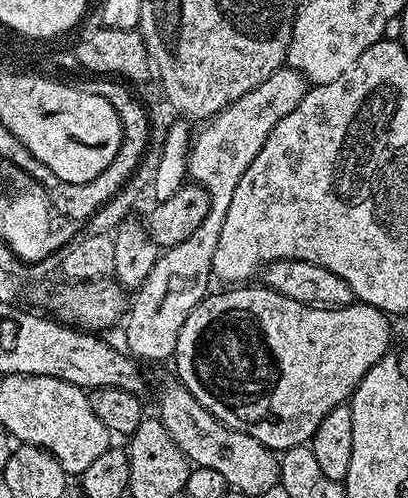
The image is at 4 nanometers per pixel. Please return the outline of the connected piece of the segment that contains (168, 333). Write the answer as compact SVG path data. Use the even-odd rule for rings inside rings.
M282 67L276 69L273 74L267 79L263 79L263 83L259 83L259 87L255 87L247 95L243 95L239 99L235 99L235 103L231 103L224 111L217 114L208 122L209 125L201 134L196 134L196 137L192 140L189 149L189 164L187 166L187 177L190 182L201 185L209 196L209 214L203 219L203 223L199 223L199 227L195 230L191 236L187 239L183 239L183 243L179 243L173 249L166 249L160 254L155 263L155 267L151 267L151 275L147 275L147 279L141 284L140 287L132 294L131 300L127 305L127 316L124 318L123 326L125 325L125 345L124 348L128 350L132 356L145 361L165 361L170 360L173 357L175 347L179 343L179 331L183 331L183 323L187 323L187 315L192 309L197 306L200 301L207 296L210 292L211 286L209 281L213 277L213 260L215 259L215 243L219 243L219 231L223 231L223 219L227 215L227 207L231 207L231 195L235 195L235 187L239 187L239 179L243 179L243 171L247 171L247 167L251 167L251 163L255 163L255 155L259 155L259 151L263 151L263 143L267 143L267 135L271 135L271 131L275 131L275 123L279 123L279 119L283 119L283 115L291 115L291 111L295 111L295 107L299 107L299 103L303 99L303 95L309 92L311 86L306 81L305 76L299 71L290 69L288 67Z

